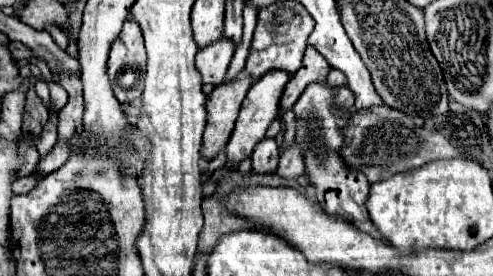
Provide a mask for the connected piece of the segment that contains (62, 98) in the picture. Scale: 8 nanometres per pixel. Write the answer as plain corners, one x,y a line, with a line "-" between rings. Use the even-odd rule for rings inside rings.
44,63
44,71
41,73
44,74
42,75
42,77
49,87
52,109
53,110
62,109
68,102
69,99
68,93
66,92
66,90
64,90
64,88
62,88
62,86
56,84
52,80
51,72
45,63

